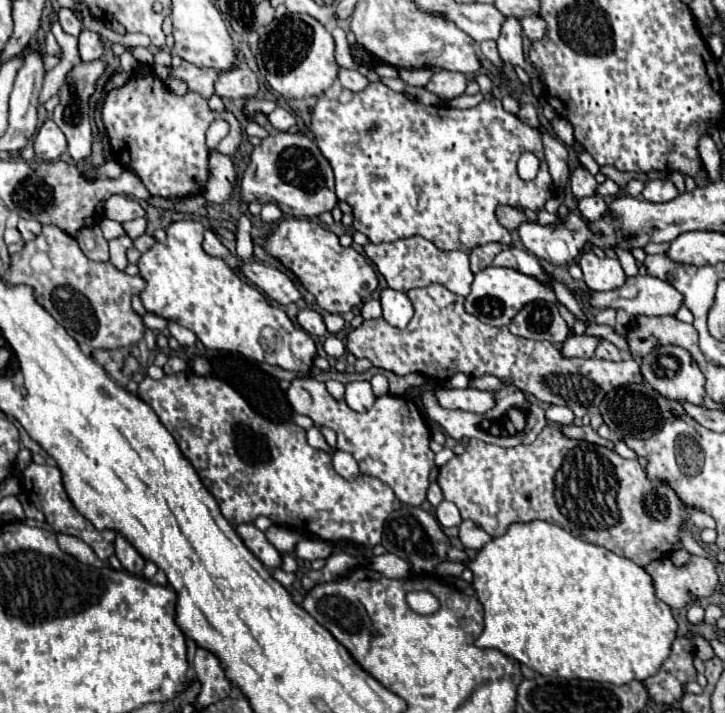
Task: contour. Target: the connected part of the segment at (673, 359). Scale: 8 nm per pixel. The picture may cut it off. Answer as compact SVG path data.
M657 346L649 356L641 360L641 374L645 382L649 382L663 398L689 402L695 406L703 406L705 398L705 376L701 374L699 366L693 362L687 350L679 346Z

